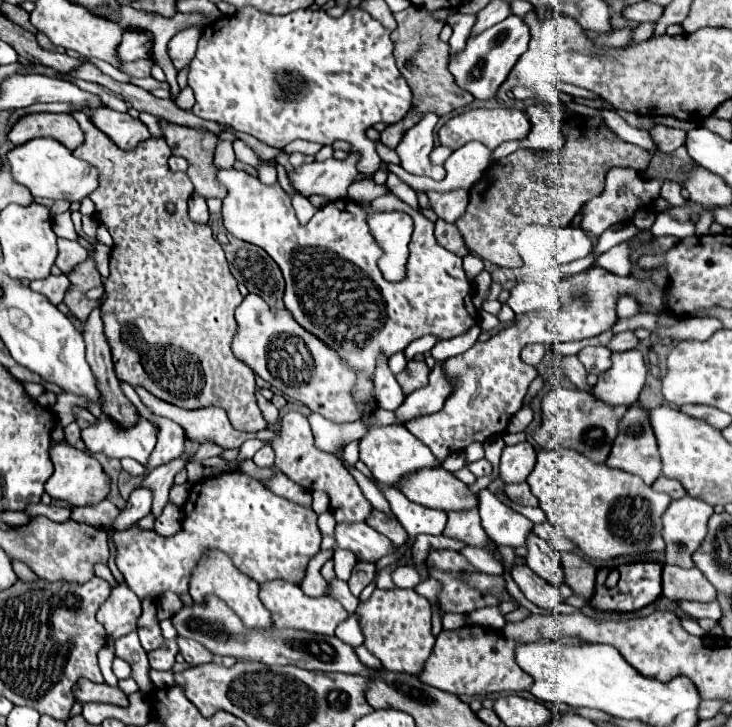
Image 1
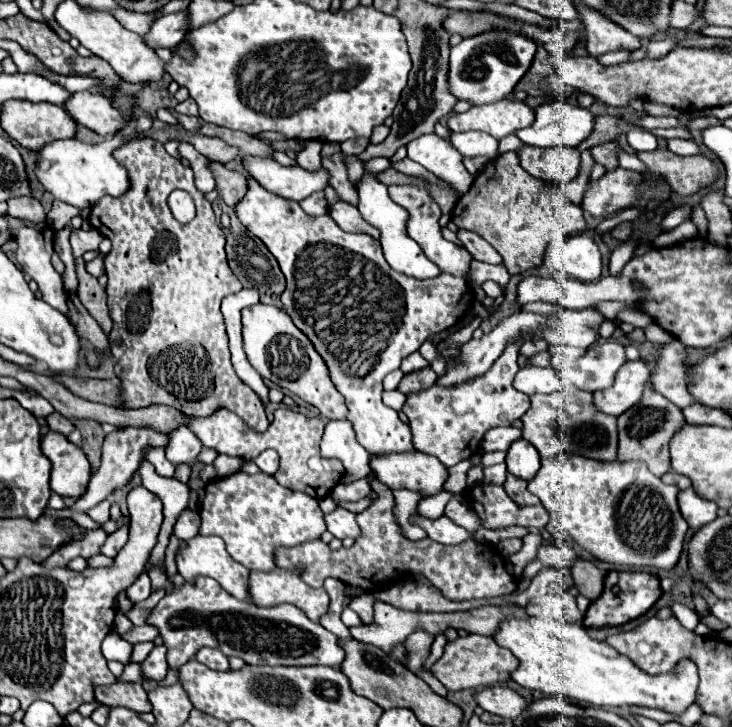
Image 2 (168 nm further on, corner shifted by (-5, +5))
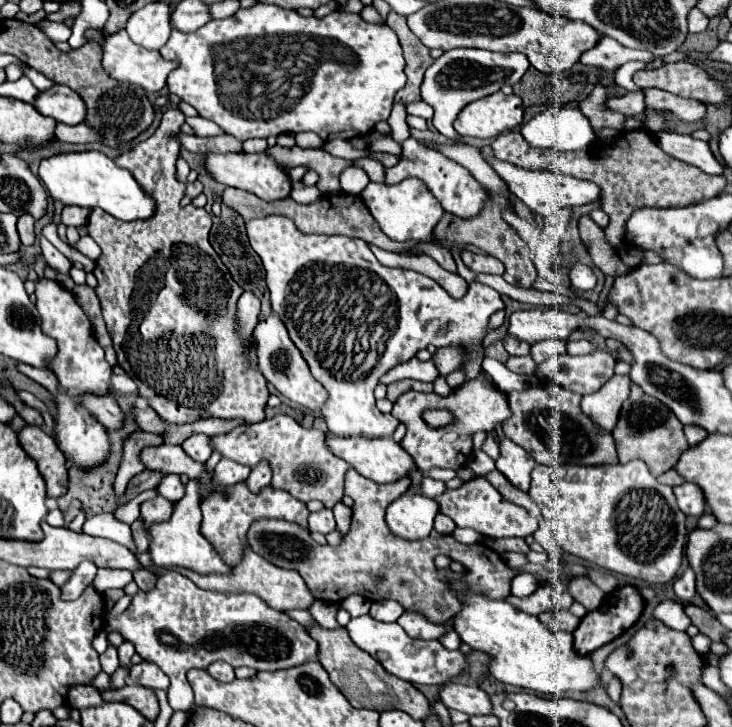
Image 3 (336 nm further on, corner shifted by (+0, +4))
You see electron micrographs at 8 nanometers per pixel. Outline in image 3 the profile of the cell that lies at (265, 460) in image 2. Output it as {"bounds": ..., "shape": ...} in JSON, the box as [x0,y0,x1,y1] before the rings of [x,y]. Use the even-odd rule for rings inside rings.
{"bounds":[245,463,271,493],"shape":[[[263,463],[263,465],[257,465],[255,469],[251,469],[251,475],[249,475],[249,479],[247,479],[245,485],[249,487],[251,493],[259,493],[269,483],[271,483],[271,469],[269,469],[267,463]]]}

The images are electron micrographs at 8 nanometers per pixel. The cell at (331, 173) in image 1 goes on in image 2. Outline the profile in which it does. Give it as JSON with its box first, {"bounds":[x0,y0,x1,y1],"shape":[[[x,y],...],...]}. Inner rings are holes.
{"bounds":[244,156,330,202],"shape":[[[244,156],[244,166],[248,174],[256,178],[264,188],[296,202],[324,190],[330,180],[330,172],[326,168],[312,172],[304,170],[302,166],[282,166],[270,158]]]}

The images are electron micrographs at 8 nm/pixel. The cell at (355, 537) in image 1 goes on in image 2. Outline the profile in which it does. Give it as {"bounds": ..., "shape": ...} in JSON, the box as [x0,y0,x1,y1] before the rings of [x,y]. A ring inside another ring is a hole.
{"bounds":[324,508,362,540],"shape":[[[336,508],[332,514],[326,514],[324,520],[326,520],[328,530],[340,540],[344,540],[344,538],[356,540],[362,536],[362,530],[356,522],[356,514],[346,508]]]}

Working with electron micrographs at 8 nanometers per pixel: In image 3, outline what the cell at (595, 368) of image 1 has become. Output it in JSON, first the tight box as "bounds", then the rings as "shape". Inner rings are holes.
{"bounds":[537,351,617,395],"shape":[[[595,351],[585,357],[563,353],[541,363],[537,375],[555,381],[569,391],[587,395],[599,391],[613,377],[615,363],[617,359],[607,351]]]}

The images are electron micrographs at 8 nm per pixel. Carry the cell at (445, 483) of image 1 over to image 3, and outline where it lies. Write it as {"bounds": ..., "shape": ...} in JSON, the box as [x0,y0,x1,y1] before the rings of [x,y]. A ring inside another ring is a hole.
{"bounds":[325,433,415,483],"shape":[[[325,433],[327,439],[327,449],[347,461],[353,469],[357,469],[363,477],[375,481],[375,483],[391,483],[397,481],[399,477],[407,477],[411,469],[415,469],[415,463],[411,461],[409,453],[395,443],[391,437],[377,437],[377,439],[367,439],[367,437],[337,437]]]}

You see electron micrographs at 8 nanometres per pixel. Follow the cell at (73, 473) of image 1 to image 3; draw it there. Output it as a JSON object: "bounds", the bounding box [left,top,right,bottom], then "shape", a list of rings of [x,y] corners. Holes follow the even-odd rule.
{"bounds":[19,425,67,497],"shape":[[[25,425],[19,433],[19,445],[37,463],[41,477],[47,483],[47,497],[61,497],[67,493],[67,461],[53,437],[43,433],[39,427]]]}

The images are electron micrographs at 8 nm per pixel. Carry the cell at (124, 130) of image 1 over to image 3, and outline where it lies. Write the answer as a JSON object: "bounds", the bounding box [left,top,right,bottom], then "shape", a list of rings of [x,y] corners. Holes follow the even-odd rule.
{"bounds":[33,85,85,125],"shape":[[[53,85],[47,91],[39,91],[33,101],[33,107],[59,123],[67,125],[83,123],[85,113],[83,99],[67,85]]]}

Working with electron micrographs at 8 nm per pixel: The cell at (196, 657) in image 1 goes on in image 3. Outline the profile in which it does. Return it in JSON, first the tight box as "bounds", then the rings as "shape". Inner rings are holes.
{"bounds":[207,661,235,683],"shape":[[[217,661],[217,663],[213,663],[213,665],[207,669],[207,673],[209,673],[211,677],[215,677],[217,681],[221,681],[221,683],[231,683],[231,681],[235,679],[233,667],[227,665],[225,661]]]}

